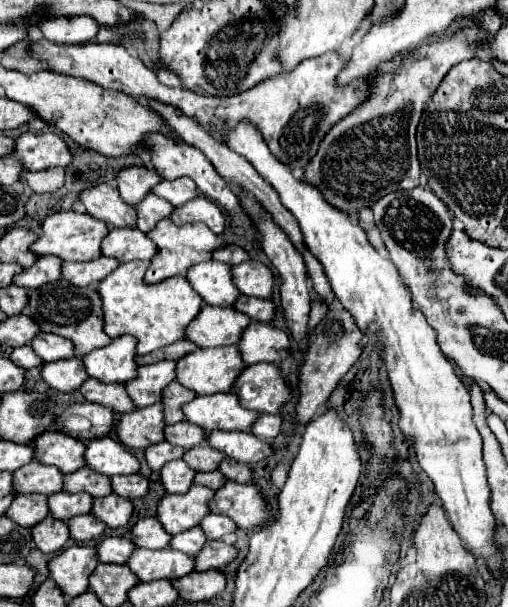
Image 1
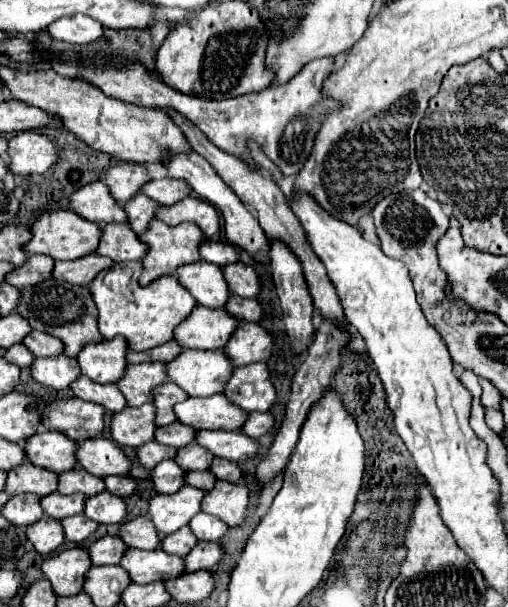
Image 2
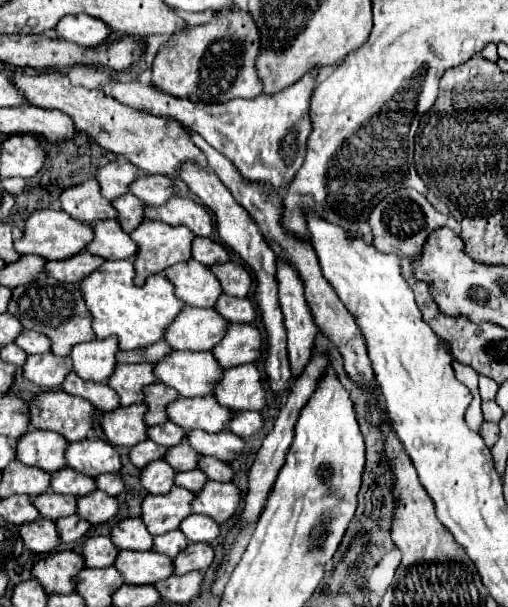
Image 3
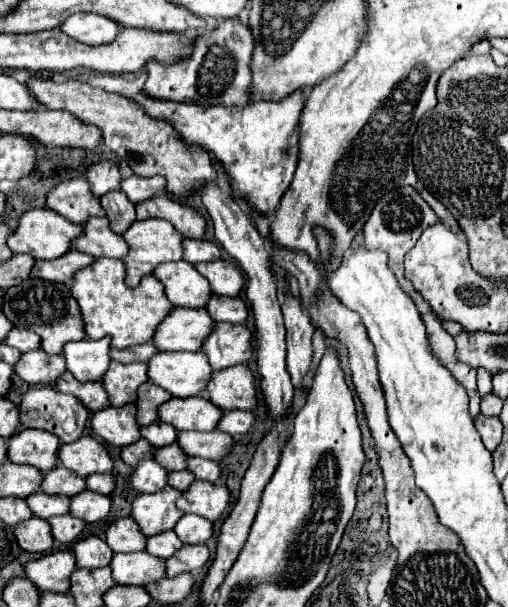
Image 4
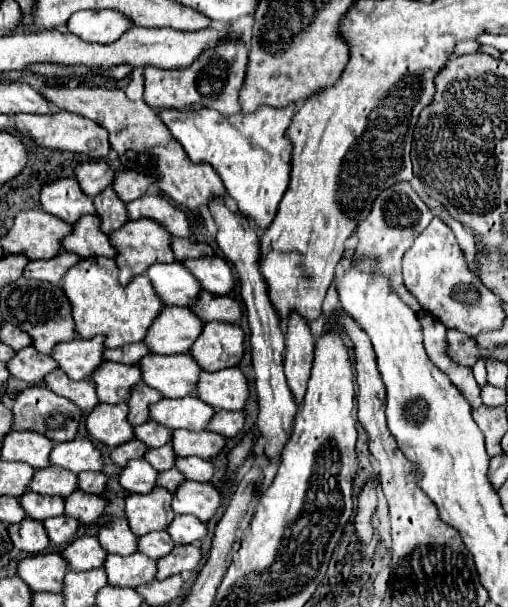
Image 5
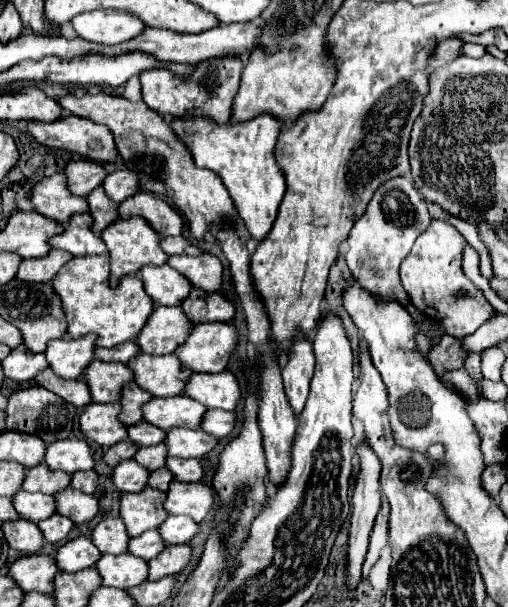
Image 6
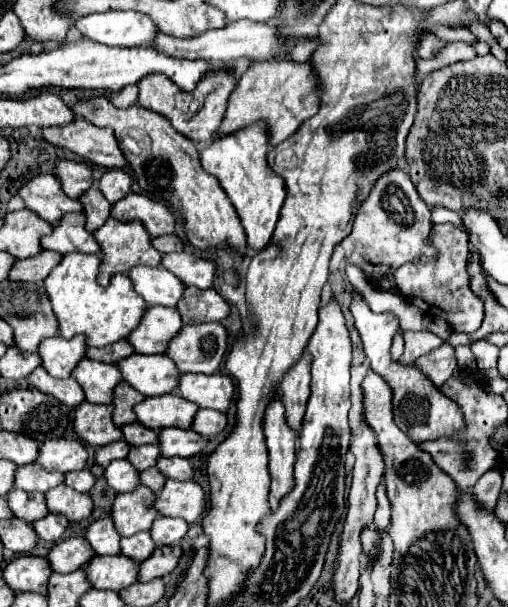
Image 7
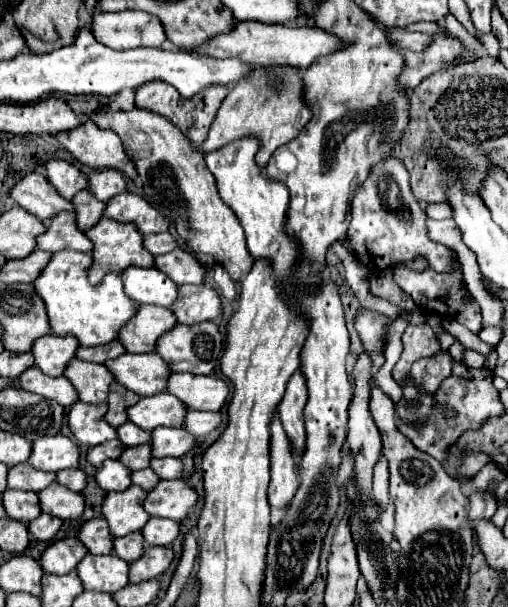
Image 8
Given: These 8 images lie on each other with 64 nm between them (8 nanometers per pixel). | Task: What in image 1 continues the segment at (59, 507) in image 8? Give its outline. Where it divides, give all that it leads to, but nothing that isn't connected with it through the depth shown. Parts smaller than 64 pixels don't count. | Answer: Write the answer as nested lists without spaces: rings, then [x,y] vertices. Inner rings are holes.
[[[108,494],[104,498],[94,498],[92,514],[110,528],[122,528],[132,516],[132,502],[118,494]]]

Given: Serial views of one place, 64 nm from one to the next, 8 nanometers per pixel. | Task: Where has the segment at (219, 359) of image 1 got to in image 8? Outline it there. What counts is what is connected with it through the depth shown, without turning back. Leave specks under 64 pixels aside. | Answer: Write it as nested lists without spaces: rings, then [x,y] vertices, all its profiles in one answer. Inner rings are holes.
[[[150,352],[150,354],[122,354],[116,360],[106,360],[104,366],[114,374],[118,384],[136,392],[138,396],[154,396],[154,394],[166,390],[164,384],[166,384],[166,378],[168,378],[170,370],[168,370],[166,362],[156,352]]]

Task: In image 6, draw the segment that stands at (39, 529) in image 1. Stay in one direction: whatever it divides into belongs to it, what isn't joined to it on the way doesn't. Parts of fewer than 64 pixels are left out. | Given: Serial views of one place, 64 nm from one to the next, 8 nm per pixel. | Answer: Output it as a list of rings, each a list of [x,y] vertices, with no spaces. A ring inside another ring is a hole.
[[[22,518],[2,522],[2,532],[4,532],[4,538],[8,540],[8,546],[18,550],[18,552],[34,554],[44,544],[44,536],[36,528],[36,524],[28,522],[28,520],[22,520]]]

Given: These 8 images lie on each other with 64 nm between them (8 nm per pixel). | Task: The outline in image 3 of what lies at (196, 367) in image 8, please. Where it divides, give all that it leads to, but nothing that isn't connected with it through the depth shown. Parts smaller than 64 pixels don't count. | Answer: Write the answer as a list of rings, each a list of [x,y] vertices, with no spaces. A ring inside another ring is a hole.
[[[228,324],[224,338],[212,348],[222,368],[254,362],[262,354],[262,336],[250,324]]]

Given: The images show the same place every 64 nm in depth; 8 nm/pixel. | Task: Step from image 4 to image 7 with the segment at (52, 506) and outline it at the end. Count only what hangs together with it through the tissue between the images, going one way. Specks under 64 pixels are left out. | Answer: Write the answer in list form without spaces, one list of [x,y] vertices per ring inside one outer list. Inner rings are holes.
[[[12,490],[8,496],[8,508],[12,510],[12,514],[20,520],[26,522],[34,522],[42,516],[48,514],[46,510],[46,502],[44,502],[44,494],[40,492],[24,492],[24,490]]]

